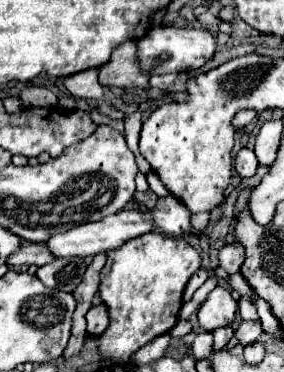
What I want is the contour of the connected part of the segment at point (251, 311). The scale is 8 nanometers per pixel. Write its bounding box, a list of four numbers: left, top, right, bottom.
[239,296,257,320]

